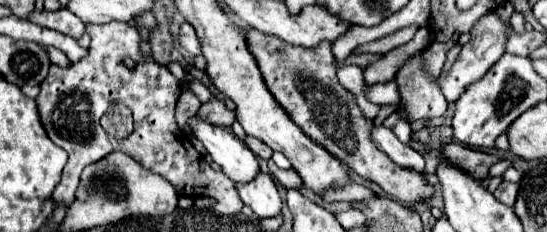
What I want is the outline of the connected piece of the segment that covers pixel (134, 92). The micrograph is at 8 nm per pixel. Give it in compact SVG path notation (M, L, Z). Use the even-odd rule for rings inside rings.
M110 22L100 26L86 24L86 34L90 34L92 38L88 54L66 68L50 64L50 72L40 84L42 92L36 98L40 120L50 140L68 152L62 180L54 190L54 202L70 206L84 166L98 162L110 152L120 150L132 156L144 168L166 178L180 196L210 198L214 202L210 206L214 212L238 214L244 202L232 186L232 180L228 180L222 172L214 172L176 124L174 108L180 96L180 82L168 72L166 66L160 66L150 56L144 58L140 54L138 30L124 22ZM124 56L136 60L136 70L128 70L122 64ZM102 98L120 98L120 104L132 110L134 132L128 138L116 140L100 126L100 118L104 114Z

